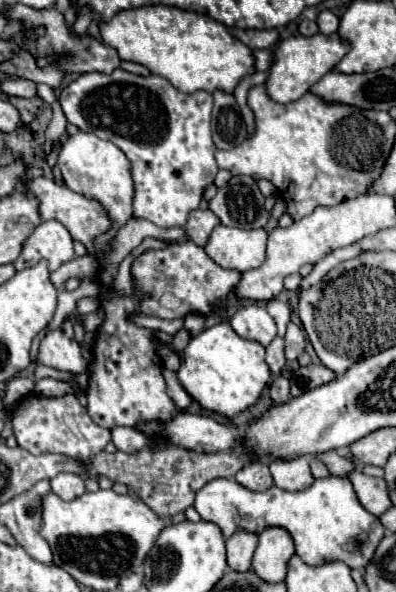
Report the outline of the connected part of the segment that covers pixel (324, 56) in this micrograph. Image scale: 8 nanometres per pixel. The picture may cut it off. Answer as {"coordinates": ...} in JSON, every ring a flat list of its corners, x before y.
{"coordinates":[[317,33,313,37,289,37,283,39,273,49,273,61,269,67,269,77,265,81,267,95,277,103,291,103,299,97,303,97,311,85,315,85,323,75,327,75,349,51,349,45,339,39,339,35,323,35]]}

